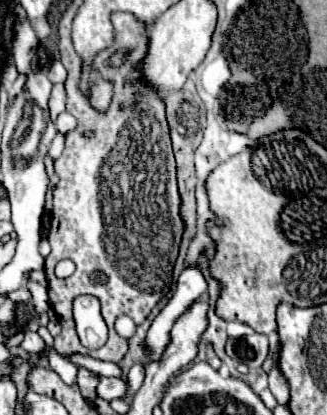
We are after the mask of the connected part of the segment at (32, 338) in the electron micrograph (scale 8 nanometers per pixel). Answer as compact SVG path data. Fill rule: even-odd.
M25 332L25 340L21 342L21 348L25 348L31 354L37 354L37 352L43 352L47 346L37 332Z

